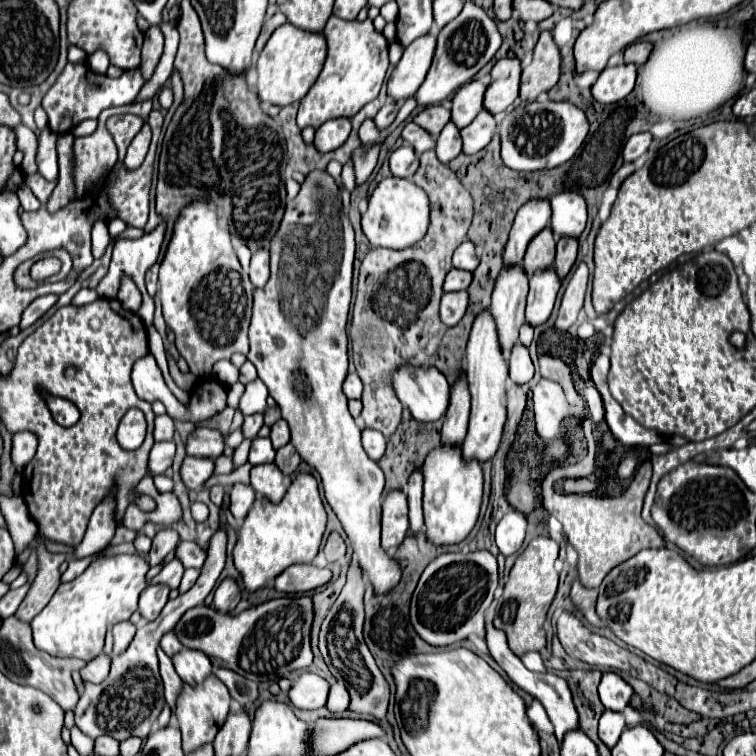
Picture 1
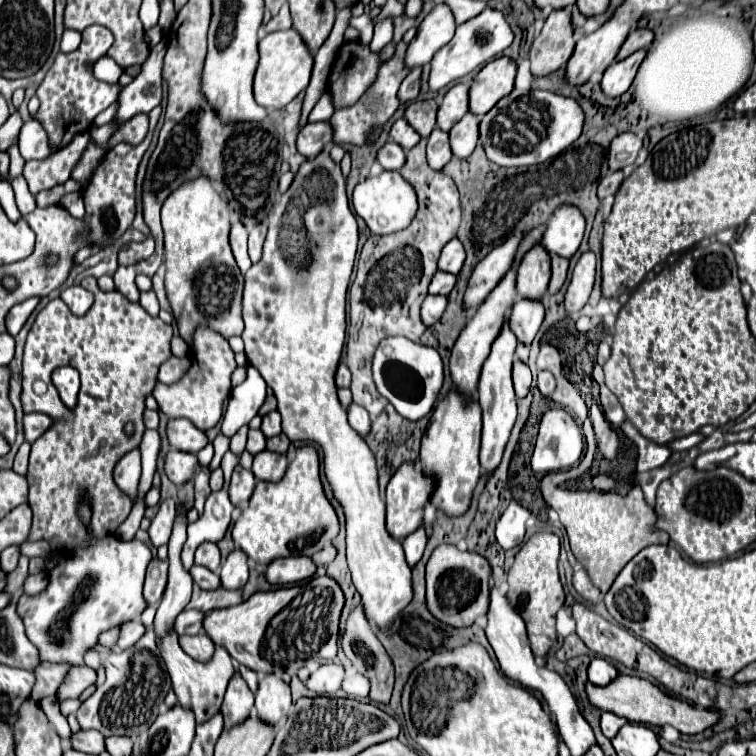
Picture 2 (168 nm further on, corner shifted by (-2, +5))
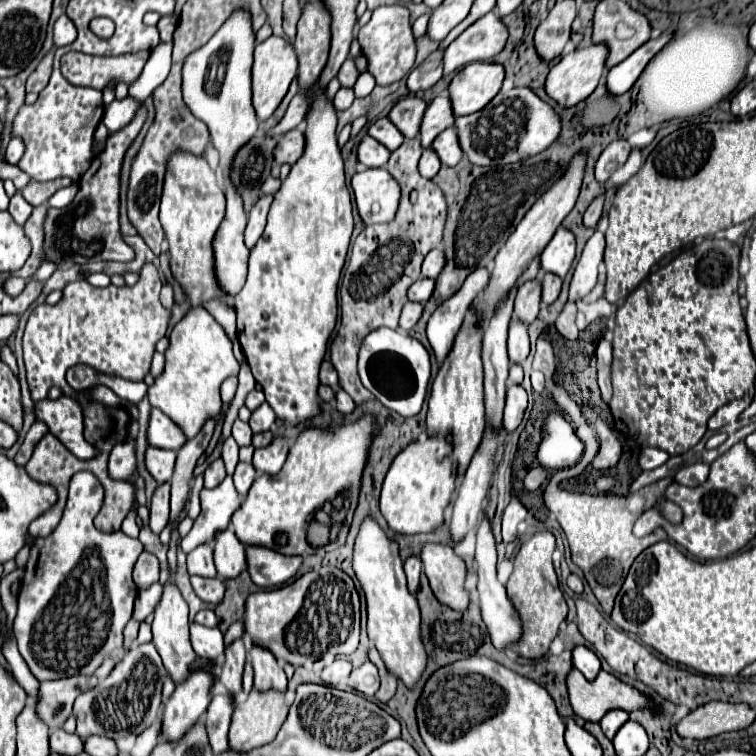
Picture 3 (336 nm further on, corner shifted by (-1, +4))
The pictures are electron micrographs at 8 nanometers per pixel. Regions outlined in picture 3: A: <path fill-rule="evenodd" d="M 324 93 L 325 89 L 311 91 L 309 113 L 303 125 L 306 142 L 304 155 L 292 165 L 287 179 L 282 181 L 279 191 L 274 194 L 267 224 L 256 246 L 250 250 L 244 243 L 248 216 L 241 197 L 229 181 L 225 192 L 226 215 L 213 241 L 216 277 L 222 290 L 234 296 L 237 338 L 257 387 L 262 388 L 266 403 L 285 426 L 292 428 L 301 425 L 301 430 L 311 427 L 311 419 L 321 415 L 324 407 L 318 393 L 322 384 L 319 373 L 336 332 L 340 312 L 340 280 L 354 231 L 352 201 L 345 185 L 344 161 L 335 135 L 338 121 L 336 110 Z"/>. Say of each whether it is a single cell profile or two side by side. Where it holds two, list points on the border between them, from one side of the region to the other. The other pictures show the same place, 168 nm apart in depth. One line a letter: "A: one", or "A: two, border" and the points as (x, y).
A: two, border (250, 250), (244, 285), (234, 296)

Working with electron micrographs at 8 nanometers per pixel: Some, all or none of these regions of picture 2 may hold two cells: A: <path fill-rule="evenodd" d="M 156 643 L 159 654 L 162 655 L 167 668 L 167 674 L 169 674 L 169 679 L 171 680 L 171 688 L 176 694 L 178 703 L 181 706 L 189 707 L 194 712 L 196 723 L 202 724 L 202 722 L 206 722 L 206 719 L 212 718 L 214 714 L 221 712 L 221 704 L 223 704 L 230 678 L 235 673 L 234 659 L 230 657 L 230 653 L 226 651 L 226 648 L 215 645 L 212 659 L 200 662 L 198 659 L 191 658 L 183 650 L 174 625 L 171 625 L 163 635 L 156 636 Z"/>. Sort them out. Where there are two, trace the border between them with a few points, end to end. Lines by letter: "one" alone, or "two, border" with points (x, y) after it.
A: one

